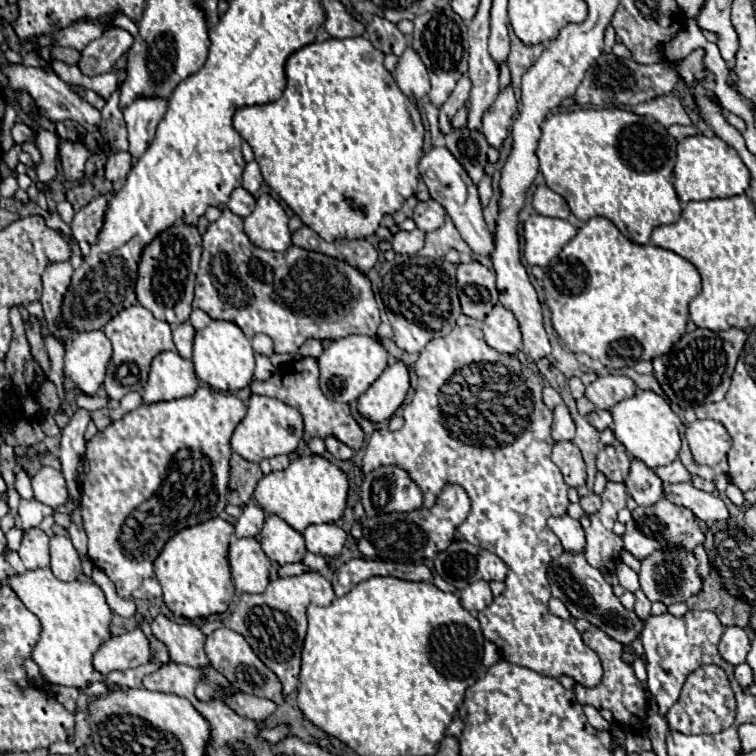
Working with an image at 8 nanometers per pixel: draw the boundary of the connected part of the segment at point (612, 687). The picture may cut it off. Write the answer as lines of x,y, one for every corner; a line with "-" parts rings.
590,626
584,634
582,634
582,640
586,646
590,646
602,660
602,668
604,668
604,676
602,676
602,682
600,686
596,688
584,688
580,684
576,684
574,692
576,692
576,700
582,704
582,706
594,706
596,710
610,710
614,714
614,720
622,724
632,724
632,728
646,728
646,698
644,698
644,688
642,688
642,682
636,678
634,674
634,668
632,664
624,662
622,660
622,650
624,646
616,640
612,640
604,630
600,630
598,626

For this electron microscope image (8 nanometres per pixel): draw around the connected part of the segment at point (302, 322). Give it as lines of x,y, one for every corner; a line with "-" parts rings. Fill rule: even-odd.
222,206
222,216
220,220
216,220
214,224
210,224
210,228
206,230
204,238
202,238
202,260
200,260
200,270
196,274
196,294
194,294
194,302
192,306
204,310
210,318
214,320
228,320
228,322
234,322
240,326
240,330
244,332
246,338
252,338
254,334
268,334
272,340
274,340
274,352
278,354
294,354
298,352
298,348
314,338
314,340
320,340
320,342
334,342
334,340
340,340
344,336
350,336
350,334
364,334
364,336
370,336
370,338
376,338
376,328
380,326
380,310
378,310
378,304
376,304
376,298
374,298
374,292
372,292
372,286
370,286
370,280
364,272
360,272
358,268
350,266
348,262
344,260
338,260
338,258
332,258
332,256
326,256
326,254
320,254
320,252
310,252
310,250
304,250
304,248
298,248
298,246
290,246
288,250
284,252
268,252
268,250
262,250
258,246
254,246
248,236
244,234
242,230
242,218
232,214
226,206

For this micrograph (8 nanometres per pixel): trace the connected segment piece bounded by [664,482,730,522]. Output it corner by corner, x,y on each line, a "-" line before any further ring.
692,482
664,484
664,498
676,506
692,510
692,514
704,522
720,522
730,516
724,500
694,488

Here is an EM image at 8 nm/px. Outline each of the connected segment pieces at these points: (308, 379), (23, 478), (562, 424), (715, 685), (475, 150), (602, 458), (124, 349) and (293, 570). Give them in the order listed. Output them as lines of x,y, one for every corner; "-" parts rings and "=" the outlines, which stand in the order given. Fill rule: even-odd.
298,360
288,370
278,370
276,374
272,374
272,378
268,378
264,382
254,380
250,384
250,390
252,390
252,394
276,398
276,400
280,400
280,402
284,402
288,406
294,406
302,414
302,418
304,418
304,440
306,442
310,442
314,436
326,438
328,434
332,434
340,442
350,446
352,450
362,448
364,434
362,434
360,426
356,424
356,420
352,418
350,406
334,402
334,400
328,400
322,394
320,386
318,386
318,364
316,364
316,360
-
282,372
286,372
286,374
282,374
=
20,468
16,472
16,478
14,478
14,488
16,492
22,496
22,498
32,498
32,486
30,486
30,476
24,468
=
564,402
554,408
552,438
554,440
572,440
574,438
574,420
572,420
568,406
=
700,666
692,672
684,684
684,690
674,704
674,710
666,714
670,730
682,734
714,734
734,724
736,716
736,698
730,688
730,680
720,666
=
468,126
452,130
444,138
444,146
454,154
454,158
466,168
474,184
480,182
484,176
484,166
486,166
486,152
488,152
488,142
480,130
470,130
=
614,446
600,448
600,452
596,456
596,468
600,472
604,472
608,480
624,482
624,478
628,474
628,466
630,466
630,456
626,452
616,452
=
136,304
120,312
116,318
112,318
104,326
104,334
112,342
112,360
108,364
104,388
112,400
120,400
128,392
142,392
146,382
148,382
148,372
150,372
150,362
156,354
162,350
174,350
174,340
172,340
172,328
164,320
156,320
150,310
144,306
=
296,562
296,564
286,564
286,566
282,566
282,568
278,570
277,576
298,576
298,574
304,574
304,572
308,572
308,570
310,570
310,568
308,568
306,564
302,564
302,562

